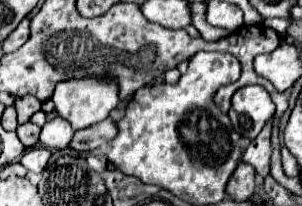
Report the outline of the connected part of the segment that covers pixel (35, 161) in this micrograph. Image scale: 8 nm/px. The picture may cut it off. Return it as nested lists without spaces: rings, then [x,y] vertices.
[[[30,148],[30,150],[24,152],[20,162],[22,162],[22,166],[26,170],[40,174],[46,168],[48,160],[50,160],[50,150],[46,150],[46,148]]]

